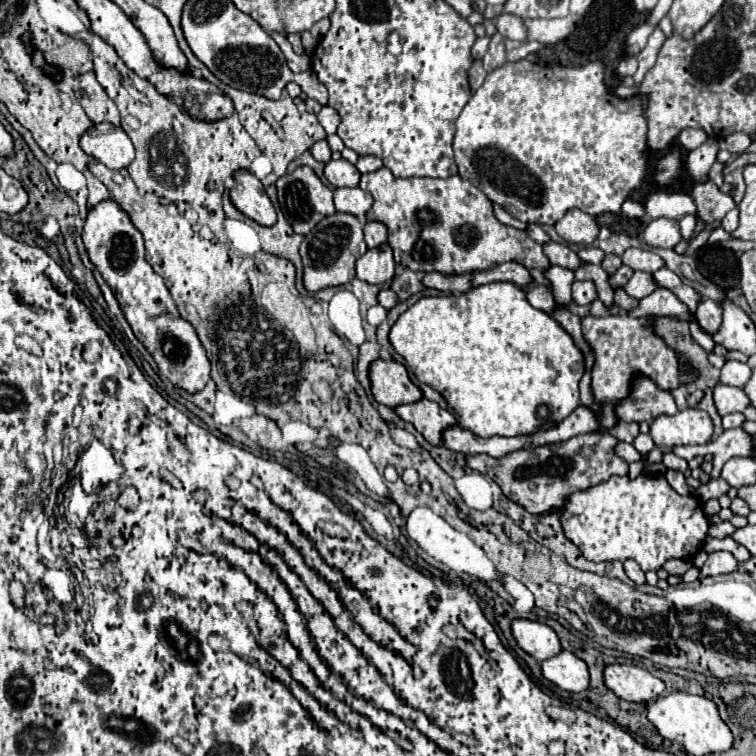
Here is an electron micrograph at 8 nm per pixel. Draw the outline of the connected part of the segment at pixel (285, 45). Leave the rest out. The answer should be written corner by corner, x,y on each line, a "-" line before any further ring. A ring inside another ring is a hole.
272,32
270,36
272,36
272,38
276,40
276,44
282,48
282,52
284,52
284,56
286,56
288,66
290,66
292,72
304,72
304,70
310,68
310,58
308,58
306,54
302,54
302,56
294,54
294,50
292,50
292,46
290,46
290,42
286,40
284,34
280,34
280,32

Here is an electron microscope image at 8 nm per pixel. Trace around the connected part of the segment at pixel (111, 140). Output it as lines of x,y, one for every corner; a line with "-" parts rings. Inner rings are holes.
108,122
94,124
90,130
86,130
80,146
88,156
100,160
110,170
128,168
134,160
134,146
126,132

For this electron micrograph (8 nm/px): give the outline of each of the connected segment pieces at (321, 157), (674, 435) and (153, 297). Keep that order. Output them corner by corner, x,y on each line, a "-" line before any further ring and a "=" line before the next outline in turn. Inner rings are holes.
320,140
320,142
316,142
312,148
310,148
310,152
312,152
312,156
318,160
318,162
330,162
330,158
332,158
332,150
330,150
330,146
328,146
328,142
326,140
=
686,408
674,416
658,416
650,424
650,436
660,448
680,444
706,444
712,438
712,420
700,408
=
104,200
88,212
82,240
90,262
98,268
110,290
114,292
120,308
134,332
156,360
160,372
178,388
194,394
200,392
210,380
210,360
192,328
182,316
162,280
144,258
142,234
134,228
128,214
114,202

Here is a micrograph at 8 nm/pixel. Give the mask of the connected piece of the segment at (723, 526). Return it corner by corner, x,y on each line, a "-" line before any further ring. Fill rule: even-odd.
720,522
720,524
714,524
710,526
708,530
708,536
716,536
716,538
726,538
726,536
732,536
734,534
734,526
730,522

